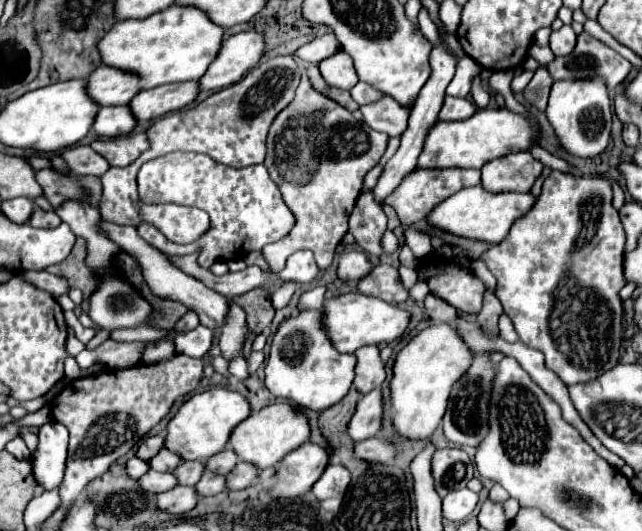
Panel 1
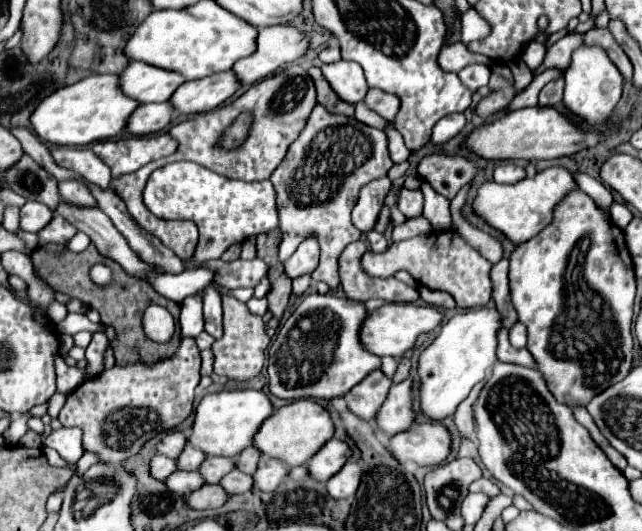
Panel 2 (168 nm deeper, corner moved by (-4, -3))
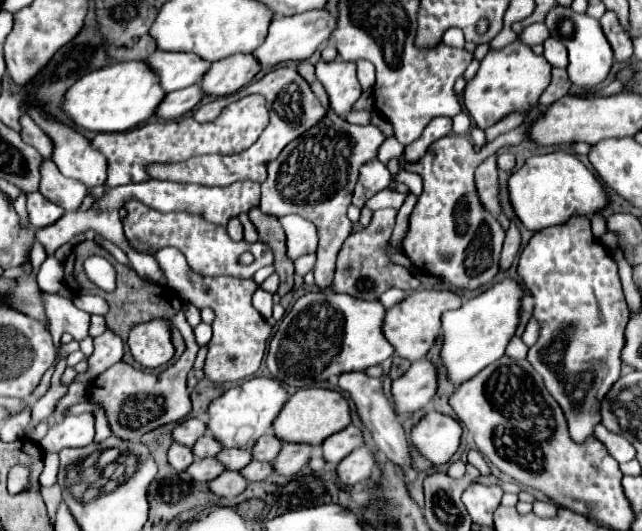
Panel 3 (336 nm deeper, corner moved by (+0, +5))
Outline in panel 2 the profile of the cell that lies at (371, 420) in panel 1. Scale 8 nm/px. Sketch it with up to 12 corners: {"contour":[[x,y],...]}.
{"contour":[[412,379],[392,385],[378,411],[390,437],[414,425]]}

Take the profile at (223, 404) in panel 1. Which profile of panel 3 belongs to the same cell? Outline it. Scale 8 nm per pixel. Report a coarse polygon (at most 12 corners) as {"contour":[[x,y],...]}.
{"contour":[[254,377],[208,405],[206,431],[250,449],[288,395]]}

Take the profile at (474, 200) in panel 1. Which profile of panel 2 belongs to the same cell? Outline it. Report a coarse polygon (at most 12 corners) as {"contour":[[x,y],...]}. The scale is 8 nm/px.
{"contour":[[566,167],[484,183],[474,211],[520,245],[576,189]]}

